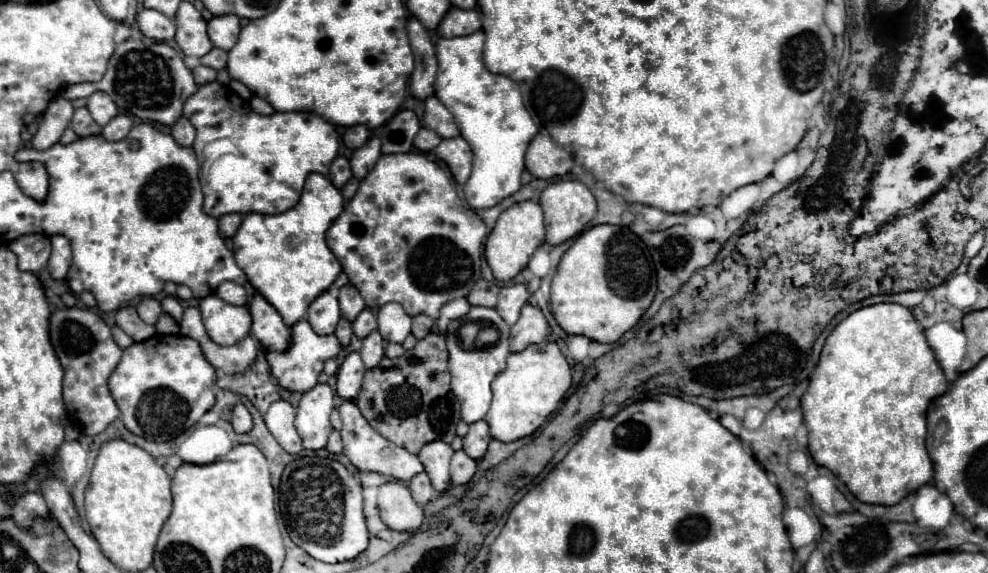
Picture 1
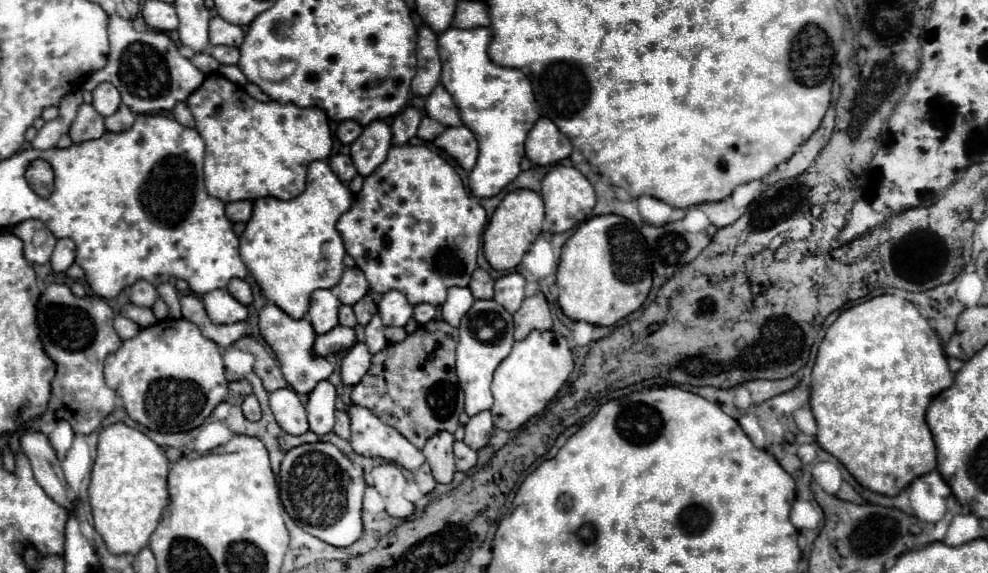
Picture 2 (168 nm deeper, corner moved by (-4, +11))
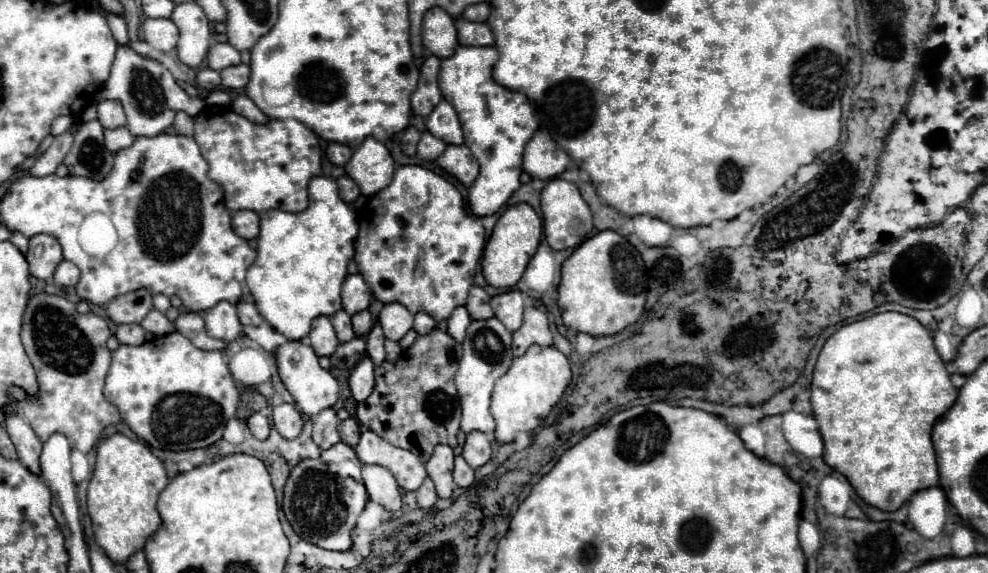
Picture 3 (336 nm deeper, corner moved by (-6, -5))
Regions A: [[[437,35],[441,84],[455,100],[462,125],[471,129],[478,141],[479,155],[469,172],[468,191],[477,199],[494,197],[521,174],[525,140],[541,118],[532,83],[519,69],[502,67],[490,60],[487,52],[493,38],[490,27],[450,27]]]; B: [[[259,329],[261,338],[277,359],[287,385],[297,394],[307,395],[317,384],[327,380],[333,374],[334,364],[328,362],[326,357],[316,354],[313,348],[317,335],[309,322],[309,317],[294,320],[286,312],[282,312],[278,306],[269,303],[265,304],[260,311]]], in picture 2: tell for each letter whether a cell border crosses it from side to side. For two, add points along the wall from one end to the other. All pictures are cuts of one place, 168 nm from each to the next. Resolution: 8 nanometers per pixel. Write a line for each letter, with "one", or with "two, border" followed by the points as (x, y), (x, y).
A: one
B: one

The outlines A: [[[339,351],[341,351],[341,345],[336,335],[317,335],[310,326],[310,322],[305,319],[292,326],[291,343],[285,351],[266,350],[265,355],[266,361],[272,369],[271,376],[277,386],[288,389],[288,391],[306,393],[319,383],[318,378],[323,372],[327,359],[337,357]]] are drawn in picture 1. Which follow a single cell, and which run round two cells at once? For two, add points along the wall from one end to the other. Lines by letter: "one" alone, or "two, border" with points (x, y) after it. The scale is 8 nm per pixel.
A: one

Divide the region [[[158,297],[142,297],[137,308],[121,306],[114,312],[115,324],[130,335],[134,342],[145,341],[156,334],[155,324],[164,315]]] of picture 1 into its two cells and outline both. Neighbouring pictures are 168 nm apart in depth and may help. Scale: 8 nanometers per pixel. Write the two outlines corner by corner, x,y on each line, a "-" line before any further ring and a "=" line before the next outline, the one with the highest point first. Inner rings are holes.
153,296
142,297
142,301
137,305
137,313
144,323
155,325
160,316
165,314
165,311
162,310
160,299
=
127,305
121,306
114,312
115,324
130,335
134,342
145,341
156,334
155,325
148,325
140,319
137,308

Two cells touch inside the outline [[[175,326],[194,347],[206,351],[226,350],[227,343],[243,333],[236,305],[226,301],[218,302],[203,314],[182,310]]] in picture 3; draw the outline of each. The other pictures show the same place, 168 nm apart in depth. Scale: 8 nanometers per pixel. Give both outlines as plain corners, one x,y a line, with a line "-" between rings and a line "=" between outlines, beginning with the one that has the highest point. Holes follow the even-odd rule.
221,301
203,314
206,333
214,338
232,342
243,333
235,304
=
182,310
175,320
176,331
186,336
194,347
206,351
226,350
227,342
206,333
203,315
198,312

